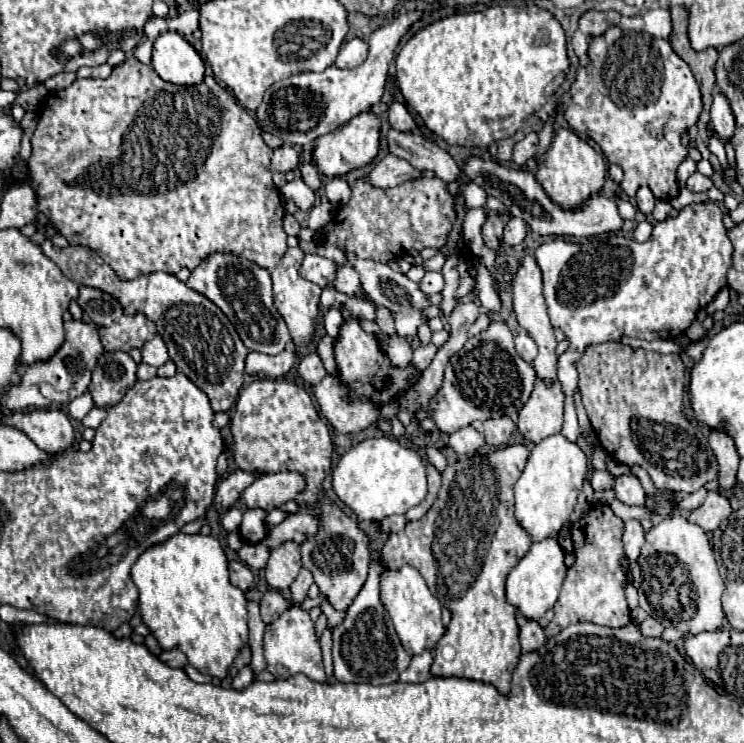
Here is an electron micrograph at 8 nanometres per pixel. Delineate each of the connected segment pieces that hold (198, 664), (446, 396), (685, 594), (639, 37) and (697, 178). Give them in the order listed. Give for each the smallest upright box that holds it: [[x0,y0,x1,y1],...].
[[131,533,249,679],[431,321,535,433],[633,515,725,635],[565,27,703,201],[687,173,713,191]]

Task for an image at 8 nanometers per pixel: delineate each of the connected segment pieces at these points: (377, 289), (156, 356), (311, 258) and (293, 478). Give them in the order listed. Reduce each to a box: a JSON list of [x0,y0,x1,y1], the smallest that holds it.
[[347,253,441,337],[141,335,169,367],[301,255,335,289],[239,473,305,511]]

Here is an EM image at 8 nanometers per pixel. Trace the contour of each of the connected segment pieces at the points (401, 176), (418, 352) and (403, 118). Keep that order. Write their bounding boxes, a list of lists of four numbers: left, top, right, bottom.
[[367,153,419,187],[413,343,437,371],[389,103,415,131]]

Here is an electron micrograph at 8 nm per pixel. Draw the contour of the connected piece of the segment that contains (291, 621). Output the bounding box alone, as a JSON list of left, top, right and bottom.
[263,569,329,683]

